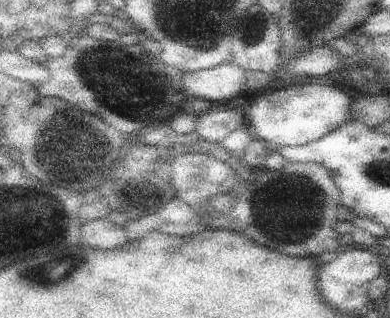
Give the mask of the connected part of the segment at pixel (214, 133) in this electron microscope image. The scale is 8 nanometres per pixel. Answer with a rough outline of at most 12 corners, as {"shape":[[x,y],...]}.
{"shape":[[233,109],[200,113],[195,132],[201,139],[223,142],[246,122]]}

